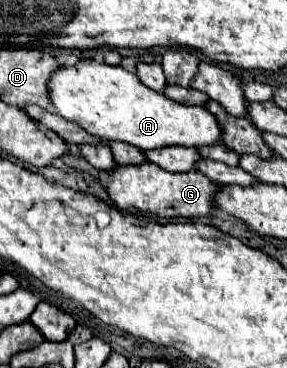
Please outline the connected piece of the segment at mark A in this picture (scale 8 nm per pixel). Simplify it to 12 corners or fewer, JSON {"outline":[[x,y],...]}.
{"outline":[[60,66],[48,96],[88,134],[208,146],[220,126],[122,66]]}

